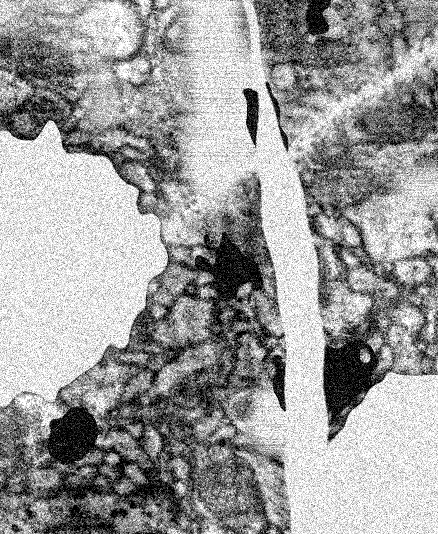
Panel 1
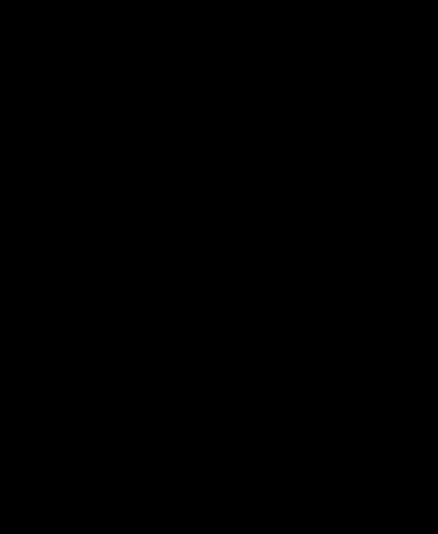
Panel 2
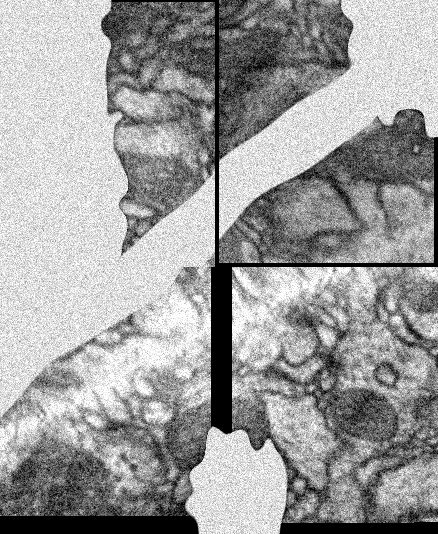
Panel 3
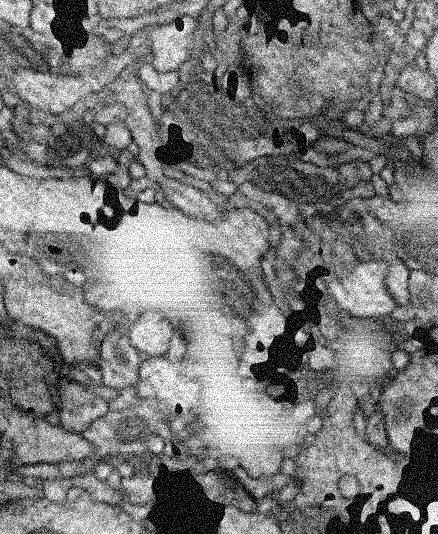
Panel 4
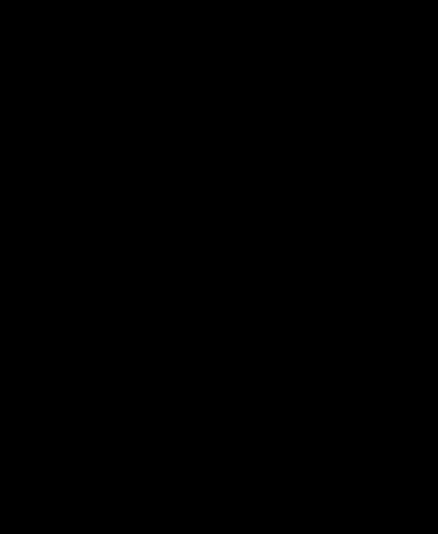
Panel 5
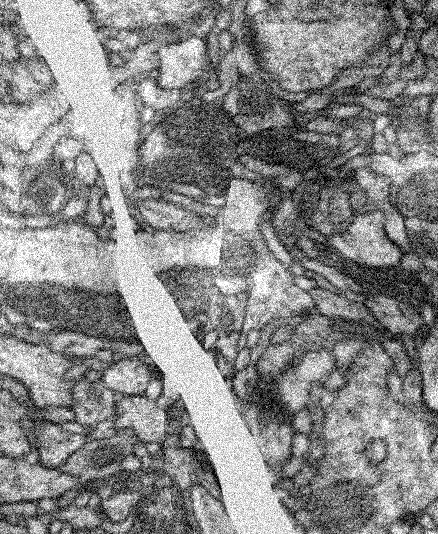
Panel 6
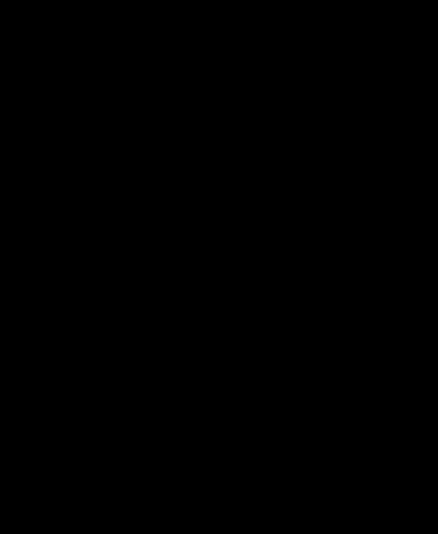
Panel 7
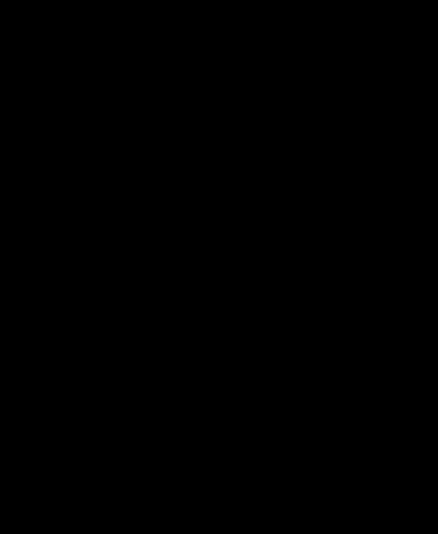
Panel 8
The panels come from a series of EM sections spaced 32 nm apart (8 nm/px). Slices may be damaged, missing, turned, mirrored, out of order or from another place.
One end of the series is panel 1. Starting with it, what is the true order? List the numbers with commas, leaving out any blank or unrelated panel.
1, 3, 4, 6

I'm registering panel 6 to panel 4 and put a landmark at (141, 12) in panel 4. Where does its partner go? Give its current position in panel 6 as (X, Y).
(147, 27)

